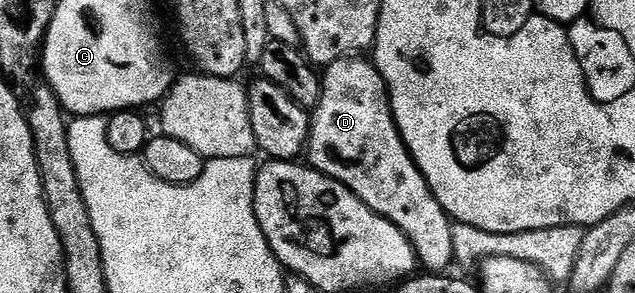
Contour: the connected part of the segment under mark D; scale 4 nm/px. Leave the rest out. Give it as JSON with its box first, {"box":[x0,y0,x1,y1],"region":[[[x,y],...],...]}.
{"box":[309,56,455,271],"region":[[[351,56],[336,60],[325,67],[321,79],[322,95],[312,111],[310,120],[309,165],[344,184],[361,202],[368,204],[372,212],[396,224],[396,228],[400,228],[400,232],[404,232],[404,236],[412,244],[423,271],[449,271],[446,269],[455,265],[455,227],[446,209],[438,203],[436,196],[430,191],[428,180],[422,175],[422,169],[414,162],[402,133],[394,123],[390,93],[386,91],[386,81],[382,79],[381,72],[369,57]]]}

